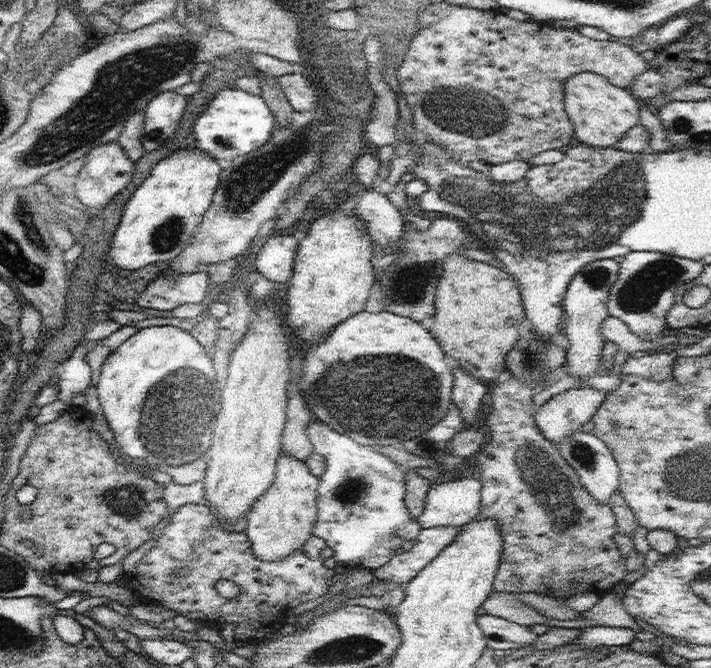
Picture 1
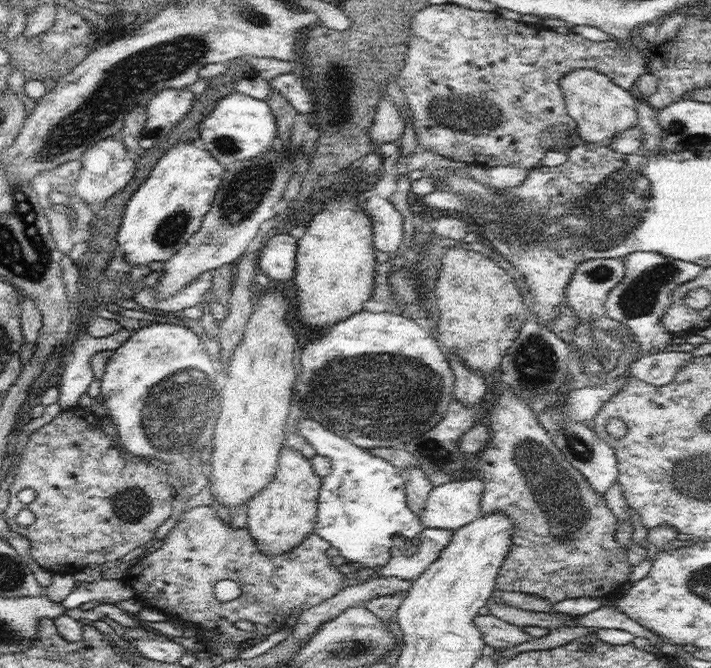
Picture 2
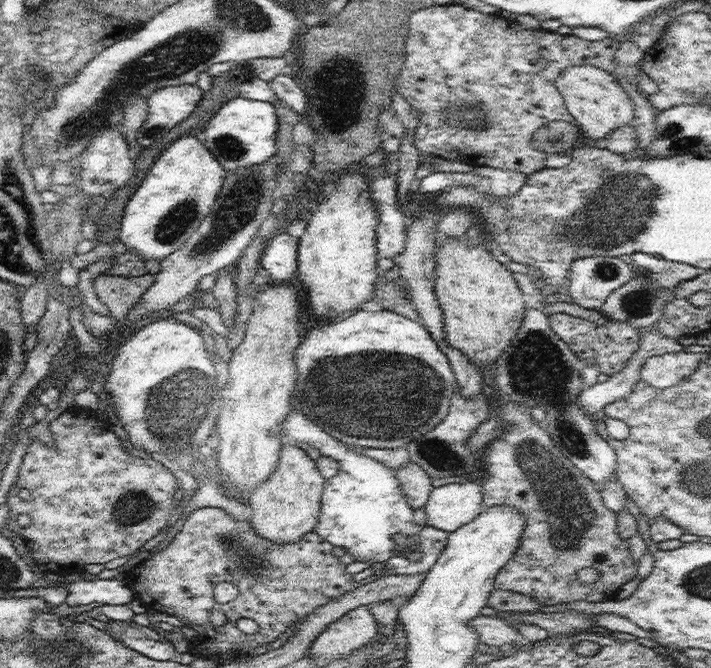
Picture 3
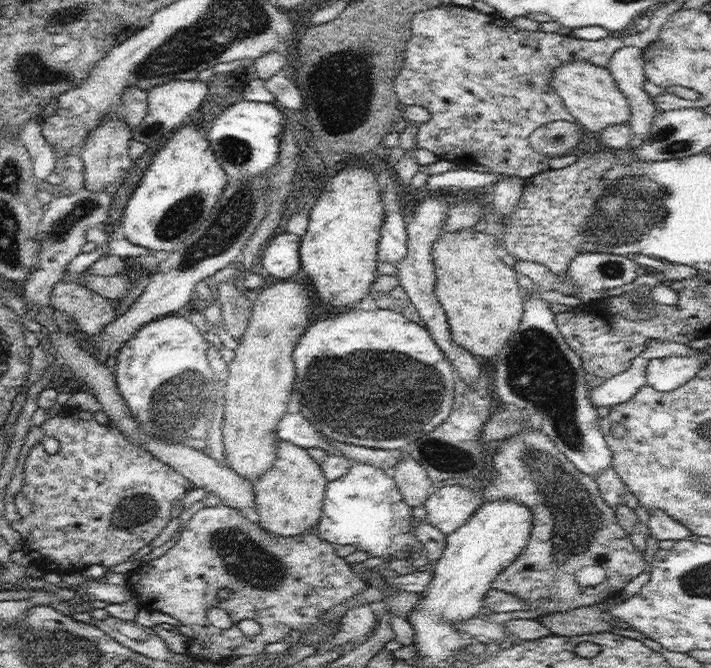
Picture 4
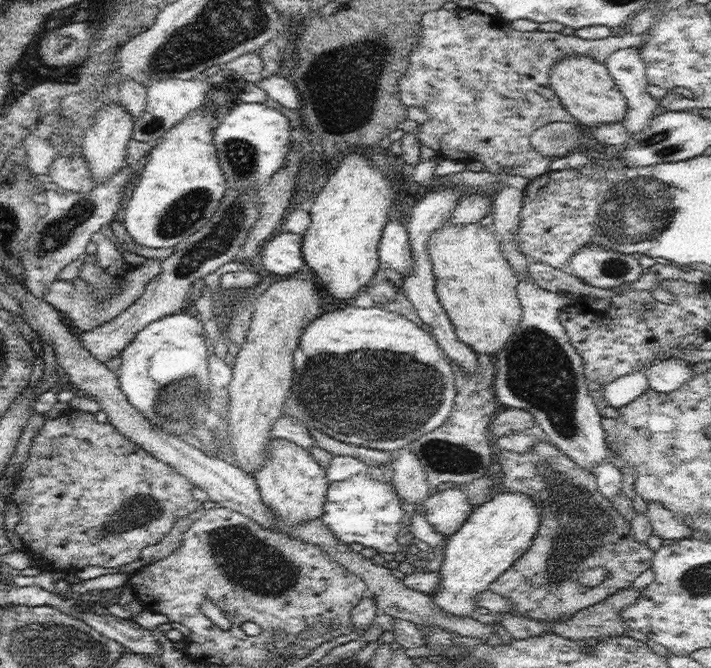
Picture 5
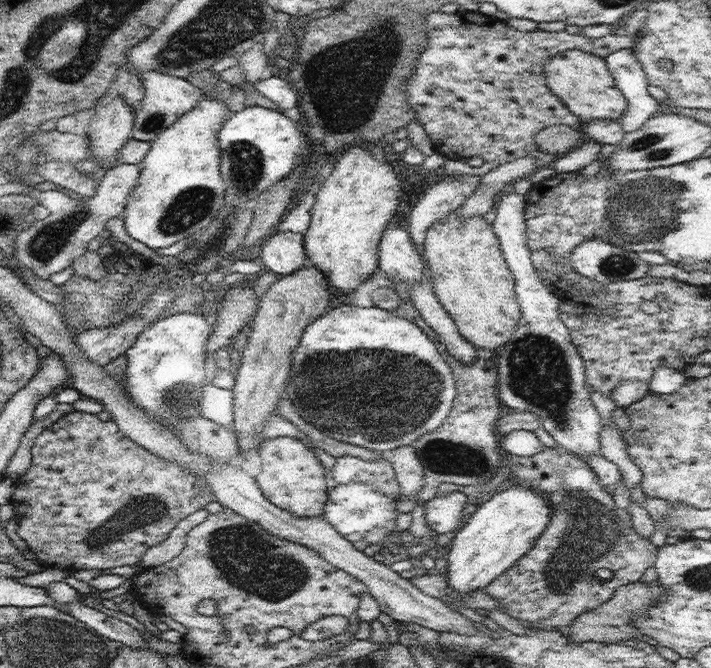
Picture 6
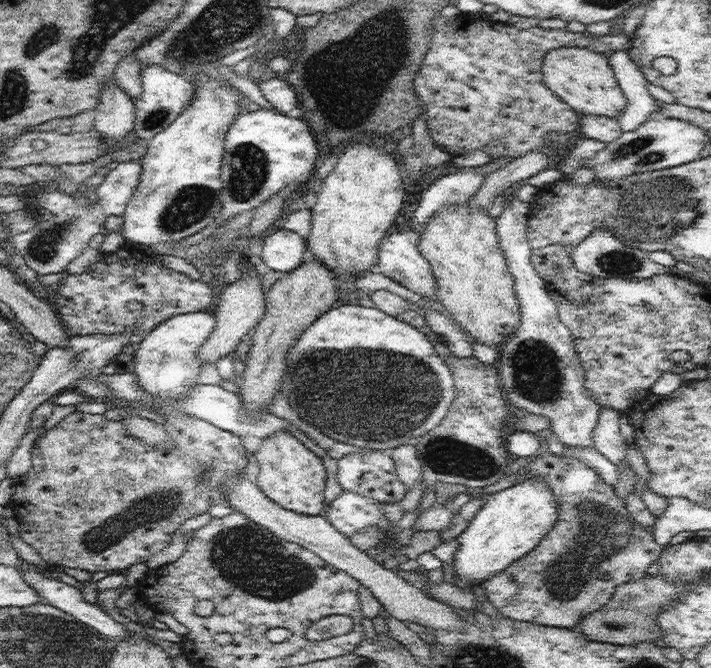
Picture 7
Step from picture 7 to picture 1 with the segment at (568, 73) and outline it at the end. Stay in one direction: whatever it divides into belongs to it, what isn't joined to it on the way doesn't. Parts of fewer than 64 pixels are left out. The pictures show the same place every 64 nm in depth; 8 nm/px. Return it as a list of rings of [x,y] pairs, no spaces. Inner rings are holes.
[[[580,72],[564,82],[565,110],[571,124],[574,124],[574,137],[579,143],[592,148],[612,148],[630,128],[640,123],[638,100],[628,91],[614,84],[600,74]]]

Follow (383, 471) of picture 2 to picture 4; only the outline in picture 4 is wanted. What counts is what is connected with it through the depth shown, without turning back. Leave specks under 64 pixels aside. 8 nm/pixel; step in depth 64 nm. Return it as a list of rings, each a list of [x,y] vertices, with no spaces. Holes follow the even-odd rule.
[[[301,412],[292,414],[284,413],[283,418],[278,422],[278,438],[292,442],[302,448],[322,448],[328,455],[340,455],[334,445],[330,445],[320,429],[312,425]],[[351,460],[349,472],[345,476],[327,483],[323,513],[315,530],[322,540],[333,543],[335,547],[342,544],[352,544],[352,546],[358,547],[358,550],[368,552],[370,556],[388,560],[392,558],[391,556],[397,549],[392,538],[397,534],[406,534],[406,532],[413,531],[413,526],[411,509],[404,502],[392,473],[382,468],[377,468],[373,464],[365,462],[365,460]]]

